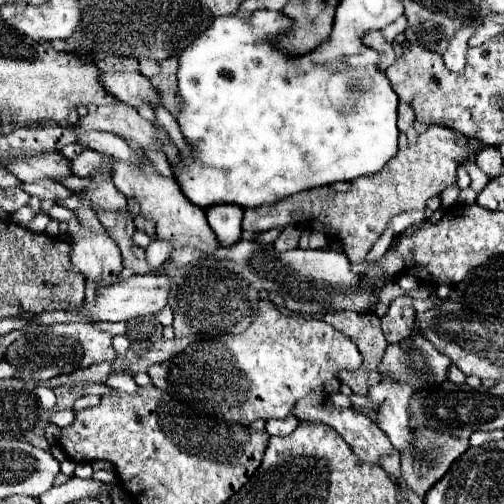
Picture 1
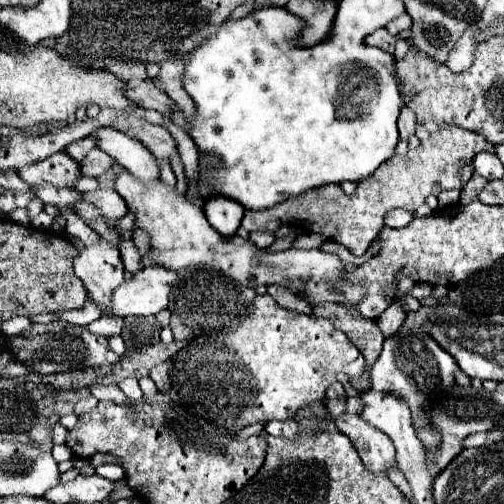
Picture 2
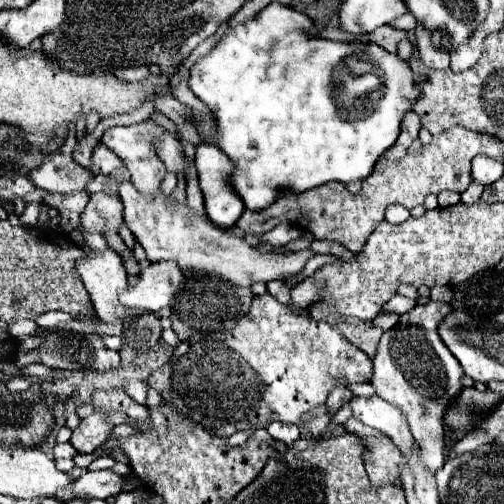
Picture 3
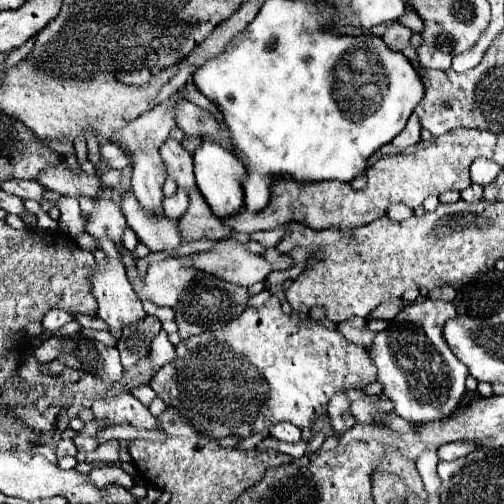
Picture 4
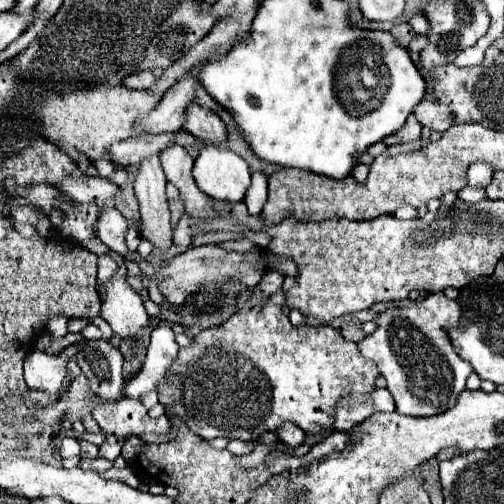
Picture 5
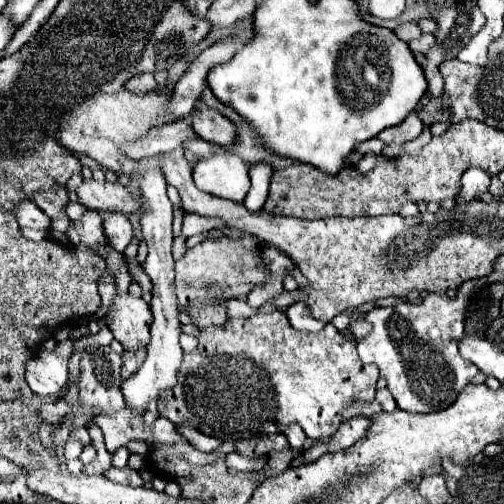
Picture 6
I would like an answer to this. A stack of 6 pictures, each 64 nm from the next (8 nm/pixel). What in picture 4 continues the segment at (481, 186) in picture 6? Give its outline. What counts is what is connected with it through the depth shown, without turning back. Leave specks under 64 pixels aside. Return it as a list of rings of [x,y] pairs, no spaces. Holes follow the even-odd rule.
[[[476,158],[470,166],[470,176],[472,176],[472,182],[474,184],[480,184],[480,186],[488,186],[490,182],[496,180],[496,176],[500,174],[500,166],[492,160],[484,160],[484,158]]]

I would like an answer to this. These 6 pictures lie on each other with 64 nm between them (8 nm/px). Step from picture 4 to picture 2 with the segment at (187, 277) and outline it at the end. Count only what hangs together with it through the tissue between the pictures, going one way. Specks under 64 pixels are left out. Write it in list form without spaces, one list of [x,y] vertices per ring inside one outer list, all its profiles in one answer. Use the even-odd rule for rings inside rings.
[[[162,266],[144,268],[116,288],[108,306],[108,314],[118,318],[154,316],[168,306],[168,296],[174,282],[174,270]]]

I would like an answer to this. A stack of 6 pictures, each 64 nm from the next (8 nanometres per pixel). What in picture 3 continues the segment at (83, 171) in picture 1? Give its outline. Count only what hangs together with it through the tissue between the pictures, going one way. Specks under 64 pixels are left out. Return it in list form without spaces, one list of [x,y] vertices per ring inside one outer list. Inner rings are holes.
[[[98,144],[94,148],[90,162],[92,162],[90,164],[90,172],[94,176],[98,176],[98,174],[112,174],[114,170],[118,170],[122,166],[120,158],[112,150],[108,150],[106,146],[102,146],[102,144]]]

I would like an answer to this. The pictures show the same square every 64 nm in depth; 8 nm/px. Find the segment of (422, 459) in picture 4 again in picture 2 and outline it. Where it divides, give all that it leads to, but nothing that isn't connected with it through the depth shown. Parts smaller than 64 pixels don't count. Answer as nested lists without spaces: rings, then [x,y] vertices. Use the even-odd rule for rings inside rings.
[[[422,306],[418,312],[408,312],[408,318],[400,328],[400,332],[384,340],[384,350],[370,370],[374,390],[392,392],[408,402],[412,410],[414,430],[428,450],[434,450],[438,446],[440,434],[432,430],[428,420],[422,416],[426,398],[434,392],[450,388],[454,384],[454,370],[458,368],[456,360],[448,352],[444,352],[428,334],[428,316],[432,314],[432,310],[434,308]]]

